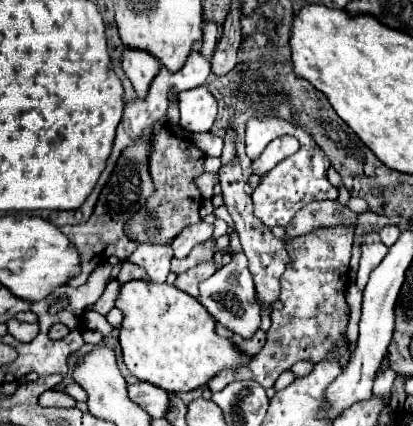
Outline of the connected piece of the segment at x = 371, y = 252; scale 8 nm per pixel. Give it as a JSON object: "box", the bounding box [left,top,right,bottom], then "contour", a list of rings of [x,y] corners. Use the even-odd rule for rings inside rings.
{"box":[356,233,386,289],"contour":[[[370,233],[364,237],[364,245],[362,245],[362,257],[360,257],[360,269],[358,269],[358,279],[356,285],[360,289],[366,287],[368,283],[368,275],[372,273],[372,269],[378,267],[378,263],[382,261],[382,257],[386,255],[386,245],[382,245],[380,241],[372,243],[374,247],[370,247]]]}

